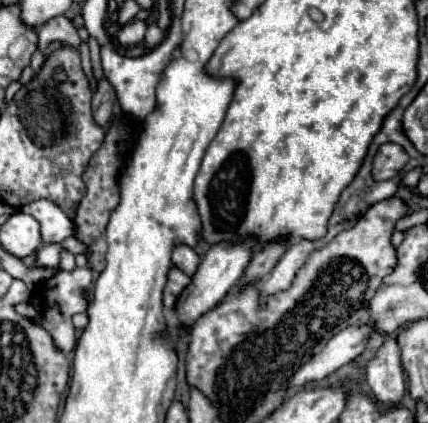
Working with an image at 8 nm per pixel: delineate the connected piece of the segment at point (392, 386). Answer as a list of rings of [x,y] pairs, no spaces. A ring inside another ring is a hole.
[[[387,339],[367,365],[367,381],[373,399],[383,407],[397,407],[405,395],[405,373],[397,341]]]

